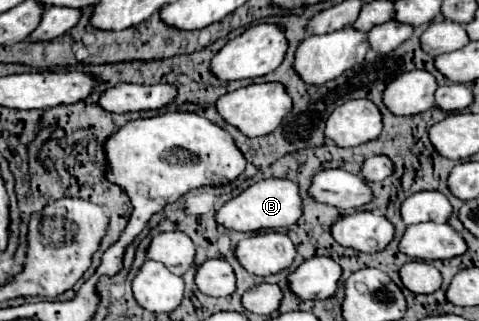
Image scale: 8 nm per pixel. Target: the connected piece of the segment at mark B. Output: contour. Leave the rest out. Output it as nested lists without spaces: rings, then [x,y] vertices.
[[[269,178],[269,180],[261,180],[249,186],[237,198],[229,200],[217,212],[217,222],[237,232],[253,232],[253,230],[263,230],[263,228],[285,228],[285,226],[295,224],[301,218],[301,210],[303,210],[303,200],[299,196],[299,186],[287,178],[281,178],[281,180]]]

